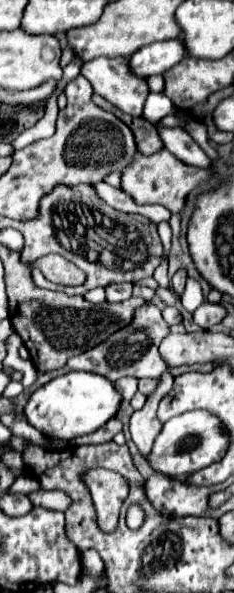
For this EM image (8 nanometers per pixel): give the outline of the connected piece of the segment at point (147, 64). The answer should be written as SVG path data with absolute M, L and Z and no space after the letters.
M169 39L163 43L153 43L139 49L131 55L131 69L139 73L139 77L151 77L157 73L165 73L173 65L177 65L187 55L183 41Z

